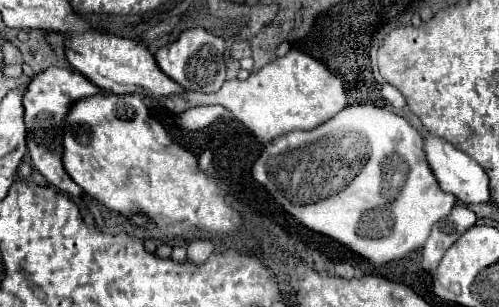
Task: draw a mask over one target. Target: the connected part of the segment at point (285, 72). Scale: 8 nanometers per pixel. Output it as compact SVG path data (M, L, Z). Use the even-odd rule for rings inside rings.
M290 49L282 59L276 59L264 65L260 71L250 73L246 81L240 81L240 79L226 81L222 89L216 93L200 95L200 93L188 91L186 95L162 99L162 103L172 113L182 113L192 105L224 105L256 137L264 141L272 141L272 137L278 137L296 129L308 131L332 119L347 105L347 89L344 86L347 86L344 79L336 77L336 73L330 71L324 63L320 63L318 59L298 49Z

